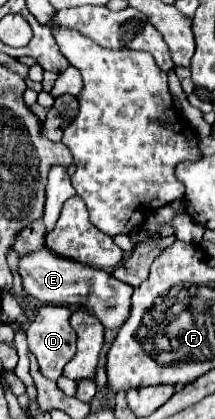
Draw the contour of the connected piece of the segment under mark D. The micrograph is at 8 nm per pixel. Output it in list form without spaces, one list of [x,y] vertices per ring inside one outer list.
[[[46,305],[46,307],[38,309],[36,319],[26,329],[28,347],[36,355],[42,375],[48,377],[48,379],[52,379],[52,381],[56,381],[58,377],[62,377],[64,365],[76,353],[76,331],[70,327],[68,319],[70,319],[70,309],[68,307],[50,307],[50,305]]]

